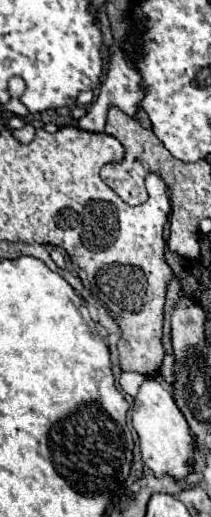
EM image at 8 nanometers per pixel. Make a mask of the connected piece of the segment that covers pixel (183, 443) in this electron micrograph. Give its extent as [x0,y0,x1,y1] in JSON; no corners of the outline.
[131,379,193,477]

